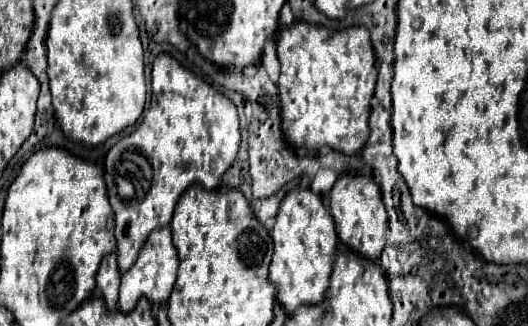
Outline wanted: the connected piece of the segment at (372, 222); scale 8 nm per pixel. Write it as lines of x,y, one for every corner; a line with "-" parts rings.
341,174
329,192
329,212
335,220
339,240
367,260
377,260
387,244
387,212
379,184
371,176

